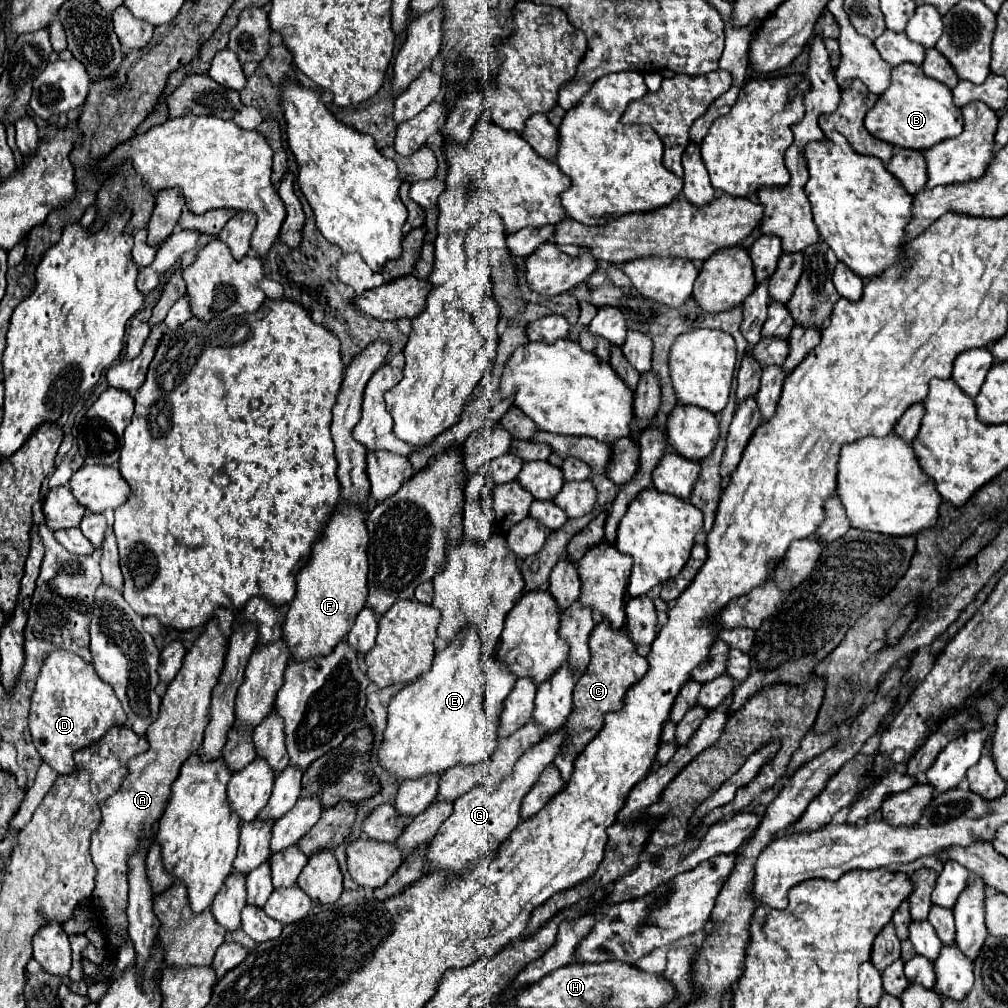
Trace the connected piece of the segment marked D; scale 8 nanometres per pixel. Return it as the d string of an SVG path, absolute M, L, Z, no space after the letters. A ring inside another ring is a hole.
M53 651L37 677L37 687L31 697L29 729L33 743L47 765L59 775L71 775L77 771L73 753L97 743L111 727L123 727L127 715L107 683L103 683L91 663L69 651Z

